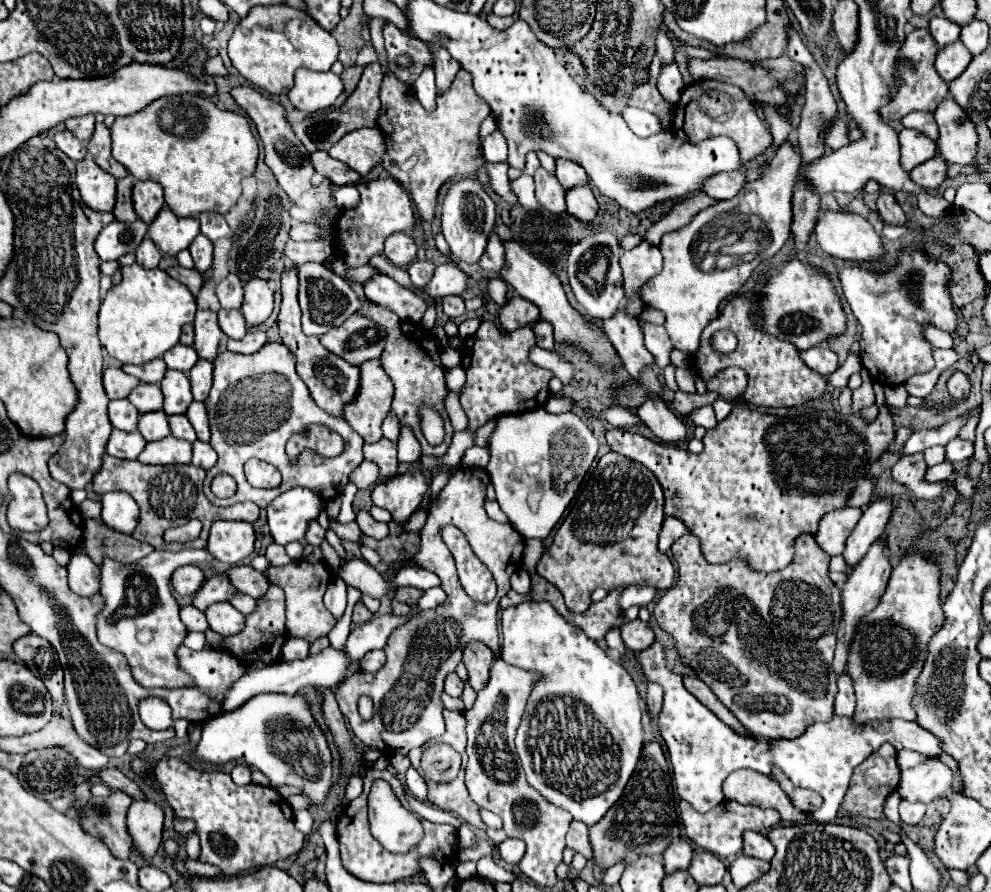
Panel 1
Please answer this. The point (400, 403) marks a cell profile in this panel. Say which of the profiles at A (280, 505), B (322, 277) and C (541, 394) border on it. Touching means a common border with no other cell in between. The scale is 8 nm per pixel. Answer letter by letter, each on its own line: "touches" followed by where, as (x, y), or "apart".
A: apart
B: touches (355, 293)
C: touches (449, 444)

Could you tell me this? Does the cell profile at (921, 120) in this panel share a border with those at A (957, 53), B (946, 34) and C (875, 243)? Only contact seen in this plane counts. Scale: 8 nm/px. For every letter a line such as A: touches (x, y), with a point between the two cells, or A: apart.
A: apart
B: apart
C: apart

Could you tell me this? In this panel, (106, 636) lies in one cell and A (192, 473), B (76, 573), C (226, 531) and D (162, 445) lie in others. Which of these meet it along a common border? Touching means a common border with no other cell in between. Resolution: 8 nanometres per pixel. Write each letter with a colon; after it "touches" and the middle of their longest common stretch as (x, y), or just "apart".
A: touches (168, 550)
B: touches (100, 578)
C: touches (210, 552)
D: apart

